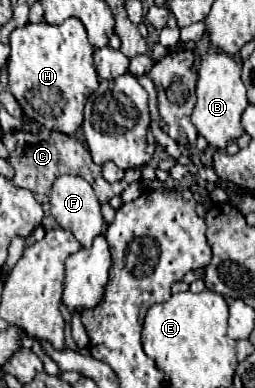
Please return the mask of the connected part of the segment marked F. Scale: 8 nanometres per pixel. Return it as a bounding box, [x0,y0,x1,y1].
[51,175,105,247]

